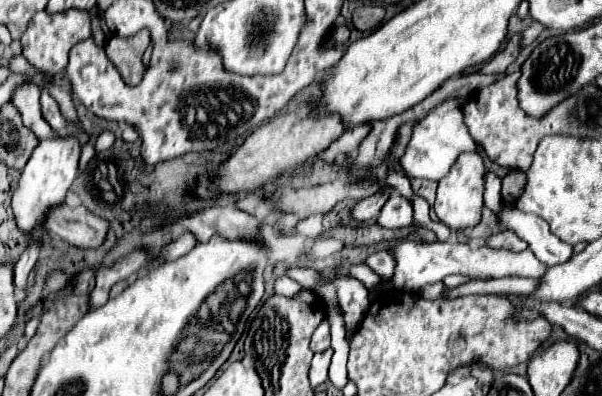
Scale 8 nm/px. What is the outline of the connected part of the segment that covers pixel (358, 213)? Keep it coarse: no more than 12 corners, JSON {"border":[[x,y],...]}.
{"border":[[384,185],[384,191],[370,195],[354,205],[356,221],[376,219],[380,207],[388,201],[394,187]]}

